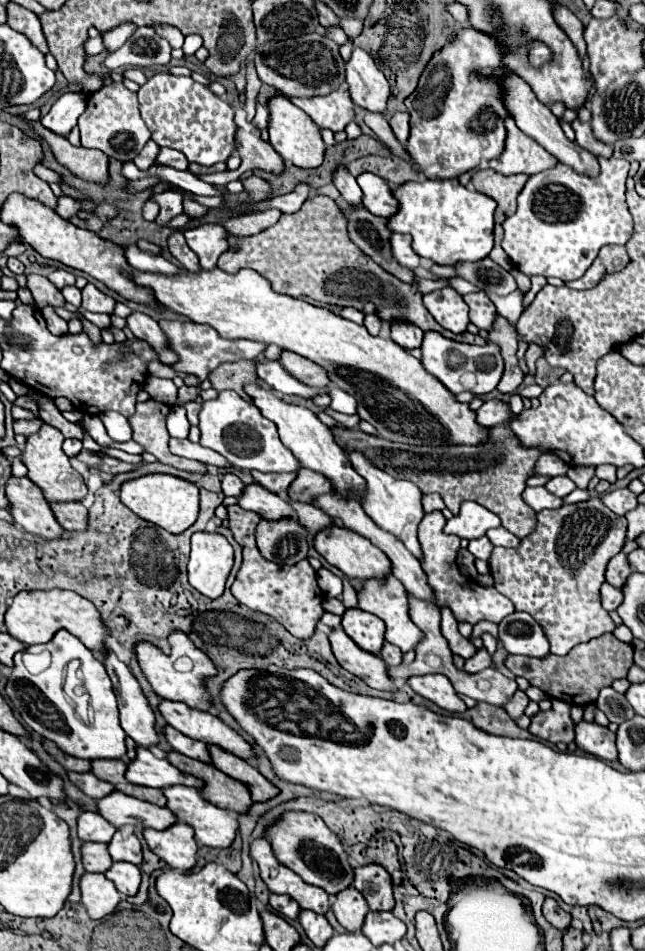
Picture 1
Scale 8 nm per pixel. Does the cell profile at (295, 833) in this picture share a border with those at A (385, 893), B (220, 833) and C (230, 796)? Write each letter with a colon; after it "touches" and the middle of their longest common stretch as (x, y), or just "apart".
A: touches (353, 876)
B: apart
C: apart

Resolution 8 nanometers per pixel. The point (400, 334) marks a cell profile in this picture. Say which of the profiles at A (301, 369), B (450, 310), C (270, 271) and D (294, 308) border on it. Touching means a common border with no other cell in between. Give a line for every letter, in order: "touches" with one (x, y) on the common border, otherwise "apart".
A: apart
B: apart
C: touches (411, 323)
D: touches (398, 345)

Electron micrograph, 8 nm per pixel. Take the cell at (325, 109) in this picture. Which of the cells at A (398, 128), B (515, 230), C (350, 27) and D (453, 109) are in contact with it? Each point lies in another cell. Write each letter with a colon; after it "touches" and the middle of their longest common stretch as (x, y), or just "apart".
A: apart
B: apart
C: apart
D: apart

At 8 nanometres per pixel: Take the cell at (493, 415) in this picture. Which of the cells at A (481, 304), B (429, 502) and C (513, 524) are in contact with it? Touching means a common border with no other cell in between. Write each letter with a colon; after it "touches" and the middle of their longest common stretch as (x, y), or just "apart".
A: apart
B: apart
C: touches (498, 424)

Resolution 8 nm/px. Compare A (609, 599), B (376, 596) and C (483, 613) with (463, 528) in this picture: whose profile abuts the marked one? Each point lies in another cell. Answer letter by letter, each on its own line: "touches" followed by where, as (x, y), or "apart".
A: apart
B: apart
C: touches (448, 533)

